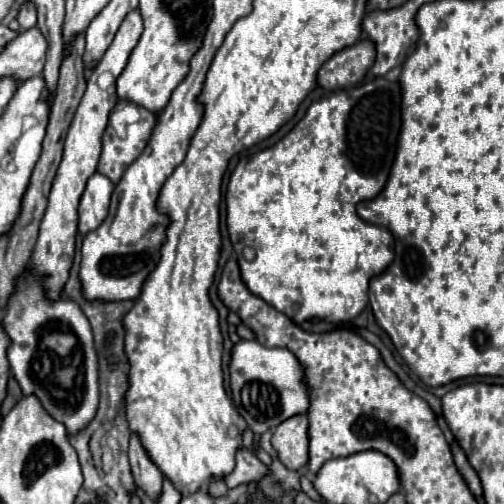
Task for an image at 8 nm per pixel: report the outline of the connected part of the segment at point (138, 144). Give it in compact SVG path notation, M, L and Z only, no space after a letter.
M140 108L140 112L142 112L142 120L128 126L128 136L124 140L118 138L110 126L102 136L104 140L102 140L102 156L98 162L98 172L108 176L114 184L120 182L124 170L142 154L160 116L148 112L146 108Z

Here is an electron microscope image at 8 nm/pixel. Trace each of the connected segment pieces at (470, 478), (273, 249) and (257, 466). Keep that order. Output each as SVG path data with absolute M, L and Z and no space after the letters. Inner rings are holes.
M452 444L452 454L454 454L454 462L456 462L456 466L458 466L458 470L460 470L462 478L466 480L466 484L468 484L470 492L472 492L474 496L482 496L480 478L478 478L478 474L474 472L474 468L470 466L470 462L468 462L468 458L466 458L464 450L462 450L458 444Z
M376 78L368 84L358 86L358 88L340 90L340 92L334 92L326 98L320 98L320 100L310 104L306 116L282 140L278 140L274 146L258 152L258 156L252 154L252 156L240 158L238 166L234 168L234 172L230 176L228 190L226 190L228 234L230 234L230 240L232 240L232 246L238 254L240 270L244 268L242 270L244 272L244 284L254 296L262 298L264 302L268 302L270 306L274 306L276 310L286 314L296 324L302 324L304 320L310 320L310 318L322 318L322 320L336 322L336 324L354 320L368 304L368 282L370 282L370 278L382 274L390 266L390 262L394 260L394 252L392 252L394 238L392 238L390 230L386 230L382 226L368 224L362 218L358 218L356 204L360 200L374 198L384 188L384 184L388 180L388 174L390 174L390 168L392 168L392 162L394 162L394 156L396 156L396 142L398 142L398 132L400 132L400 122L402 122L402 118L400 118L400 100L402 100L402 96L400 96L398 82L390 82L386 78ZM246 246L254 248L254 252L256 252L256 258L252 262L242 258L242 250Z
M240 448L236 452L236 466L232 474L224 476L224 482L228 488L236 488L240 484L260 482L260 478L266 474L268 474L268 466L264 466L248 448Z

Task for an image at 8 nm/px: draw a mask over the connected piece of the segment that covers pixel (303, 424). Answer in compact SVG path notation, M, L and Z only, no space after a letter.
M296 414L284 420L272 432L272 446L280 462L290 470L300 470L308 462L308 418Z

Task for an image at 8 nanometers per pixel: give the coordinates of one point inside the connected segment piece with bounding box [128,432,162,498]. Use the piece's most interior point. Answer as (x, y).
(147, 475)

